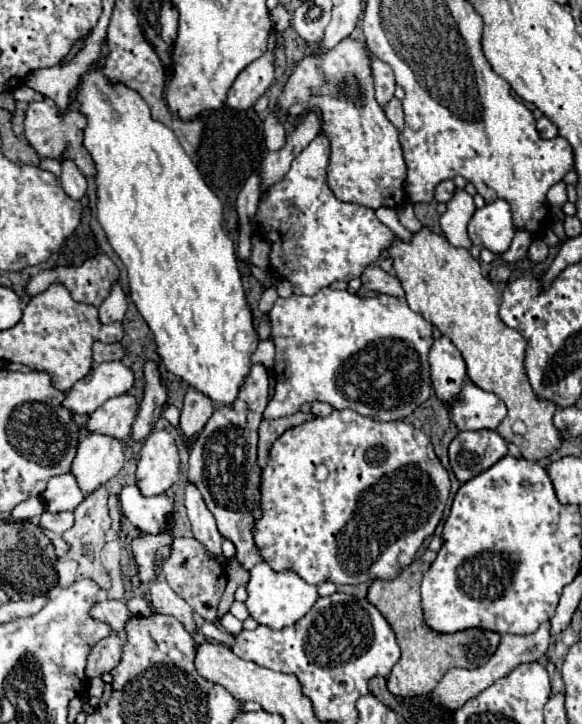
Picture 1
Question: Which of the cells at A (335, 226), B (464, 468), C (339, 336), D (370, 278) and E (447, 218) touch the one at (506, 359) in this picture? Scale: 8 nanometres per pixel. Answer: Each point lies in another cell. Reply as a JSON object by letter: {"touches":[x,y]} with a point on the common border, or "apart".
{"A":{"touches":[392,245]},"B":{"touches":[501,436]},"C":{"touches":[417,312]},"D":{"touches":[401,283]},"E":{"touches":[453,244]}}

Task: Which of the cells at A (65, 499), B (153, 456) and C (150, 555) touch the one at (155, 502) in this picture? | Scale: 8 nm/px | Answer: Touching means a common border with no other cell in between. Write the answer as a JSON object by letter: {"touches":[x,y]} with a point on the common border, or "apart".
{"A":"apart","B":{"touches":[145,494]},"C":{"touches":[155,533]}}

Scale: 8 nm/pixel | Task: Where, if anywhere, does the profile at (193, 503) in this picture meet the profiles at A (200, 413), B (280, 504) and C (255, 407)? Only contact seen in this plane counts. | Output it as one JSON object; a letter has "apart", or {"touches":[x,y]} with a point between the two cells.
{"A":"apart","B":"apart","C":{"touches":[207,508]}}

